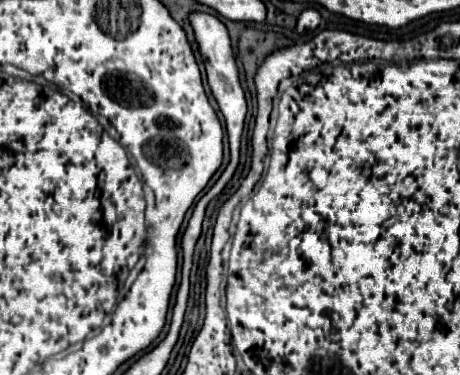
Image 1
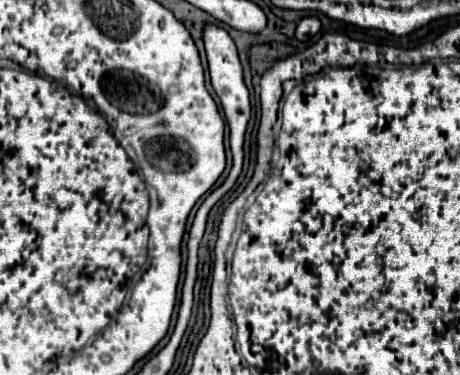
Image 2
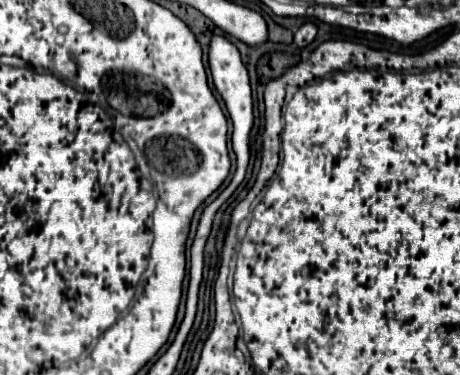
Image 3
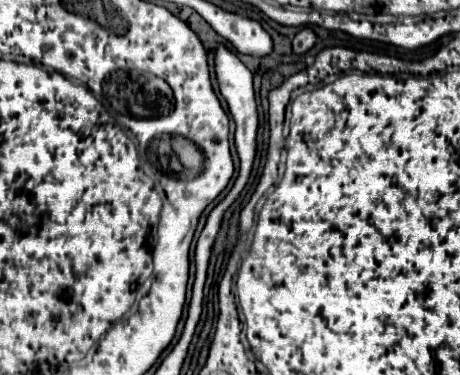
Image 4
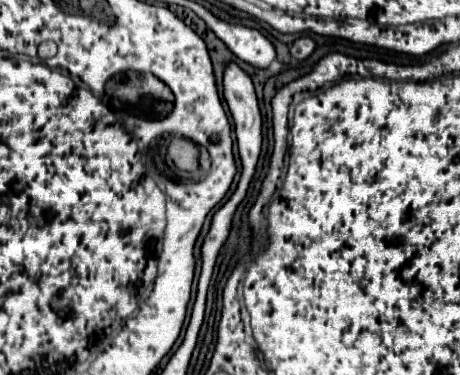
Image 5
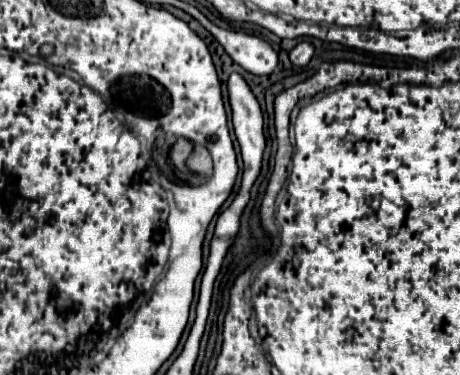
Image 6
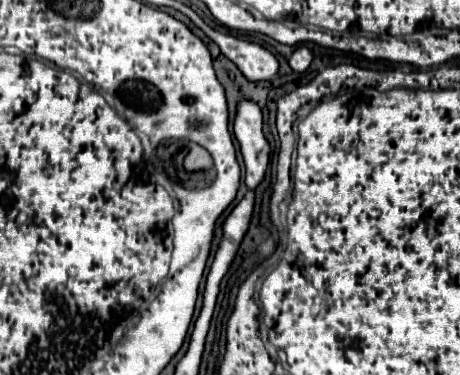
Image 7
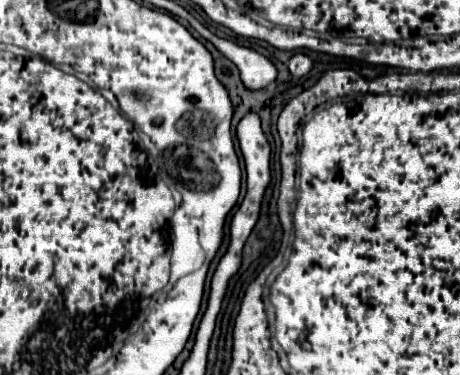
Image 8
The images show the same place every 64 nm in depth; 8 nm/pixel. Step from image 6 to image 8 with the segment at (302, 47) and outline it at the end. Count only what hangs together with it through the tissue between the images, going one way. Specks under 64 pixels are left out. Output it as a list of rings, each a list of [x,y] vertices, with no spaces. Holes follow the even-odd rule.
[[[298,52],[298,54],[294,54],[292,58],[290,58],[290,62],[288,62],[288,68],[290,68],[290,72],[292,72],[292,76],[296,76],[296,78],[300,78],[300,76],[304,76],[308,70],[310,70],[310,66],[312,66],[312,62],[310,62],[310,58],[306,56],[306,54],[302,54],[302,52]]]

